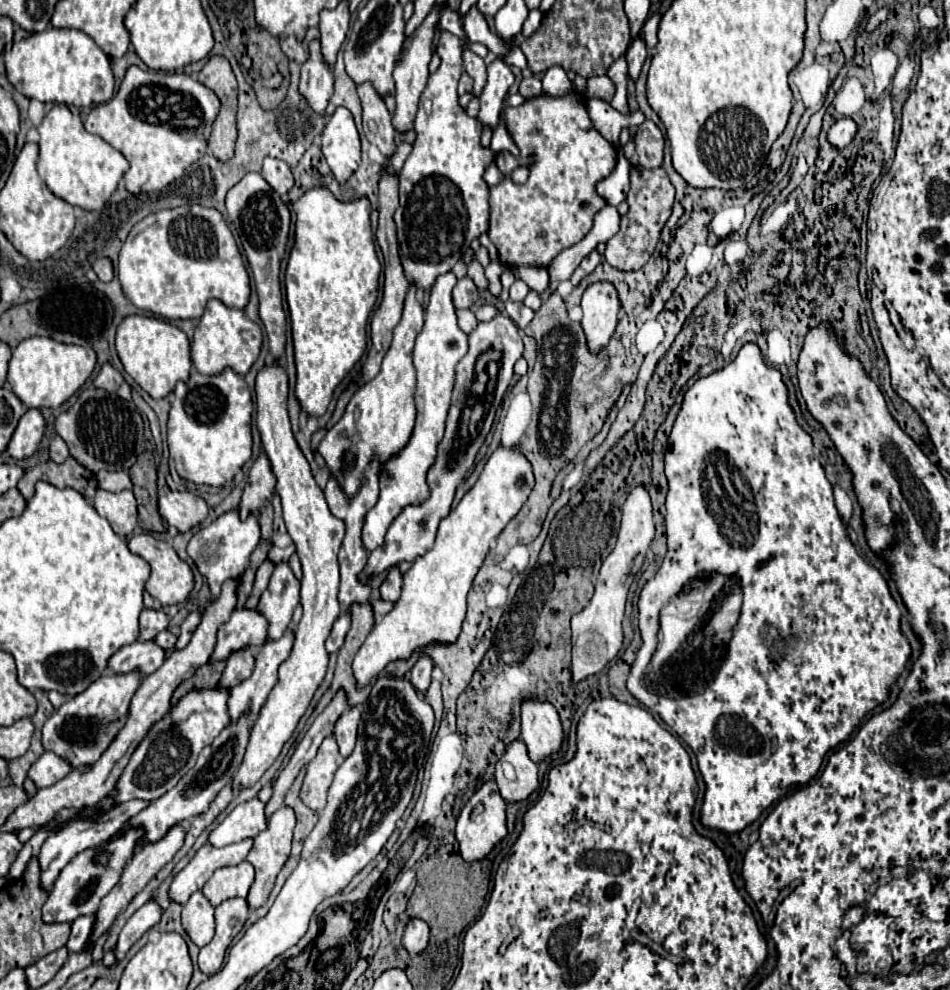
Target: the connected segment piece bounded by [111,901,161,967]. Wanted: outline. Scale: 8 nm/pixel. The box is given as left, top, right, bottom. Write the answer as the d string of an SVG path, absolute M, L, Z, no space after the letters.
M147 901L139 911L135 911L119 933L119 939L115 945L117 961L111 967L117 967L121 963L121 959L125 957L125 953L133 947L133 943L137 943L145 931L149 931L153 925L157 925L159 919L161 919L161 909L155 901Z

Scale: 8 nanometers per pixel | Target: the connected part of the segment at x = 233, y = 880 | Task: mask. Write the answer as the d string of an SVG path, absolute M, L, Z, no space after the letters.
M241 861L233 867L217 869L211 879L205 883L201 893L209 899L213 907L231 897L245 897L253 883L253 867L247 861Z

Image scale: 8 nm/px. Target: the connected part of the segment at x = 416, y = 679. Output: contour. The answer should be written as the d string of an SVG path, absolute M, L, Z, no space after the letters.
M421 653L417 663L413 665L413 669L409 671L409 681L415 685L415 689L423 695L429 687L429 681L431 681L431 669L433 669L433 663L431 663L431 657L427 653Z

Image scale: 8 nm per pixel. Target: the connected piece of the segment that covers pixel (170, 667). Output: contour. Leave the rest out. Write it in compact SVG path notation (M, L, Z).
M223 583L221 587L221 595L217 601L209 603L205 607L203 619L199 623L199 627L195 629L191 641L187 647L183 649L175 649L171 655L167 655L167 659L163 661L163 665L147 675L139 689L135 691L133 699L131 699L131 711L127 717L127 723L123 725L123 731L119 731L119 735L115 735L115 739L111 741L111 747L107 747L107 751L99 757L99 763L93 763L91 767L83 767L83 771L71 771L67 777L63 777L61 781L57 781L51 787L39 789L35 797L31 797L25 805L21 805L9 819L7 823L1 827L1 831L13 831L13 829L25 829L25 827L39 827L43 823L47 823L49 819L53 819L53 815L63 809L63 807L85 807L85 805L95 805L97 801L105 799L109 795L109 791L115 789L115 783L119 779L119 775L123 773L123 767L127 765L127 759L131 759L135 747L143 741L143 735L147 735L147 731L153 727L153 723L157 723L159 719L163 719L163 715L167 715L167 711L171 709L171 695L173 691L185 681L191 679L195 675L195 671L205 665L215 649L215 637L217 637L217 629L221 623L225 623L231 615L231 611L235 609L237 597L237 583Z

